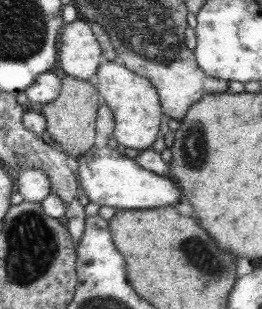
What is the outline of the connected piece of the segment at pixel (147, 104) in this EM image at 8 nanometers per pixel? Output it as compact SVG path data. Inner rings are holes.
M114 61L102 62L97 67L95 78L97 78L97 92L100 92L102 102L109 107L114 116L112 138L131 154L149 148L160 135L161 124L160 100L157 100L158 94L155 94L152 83Z

